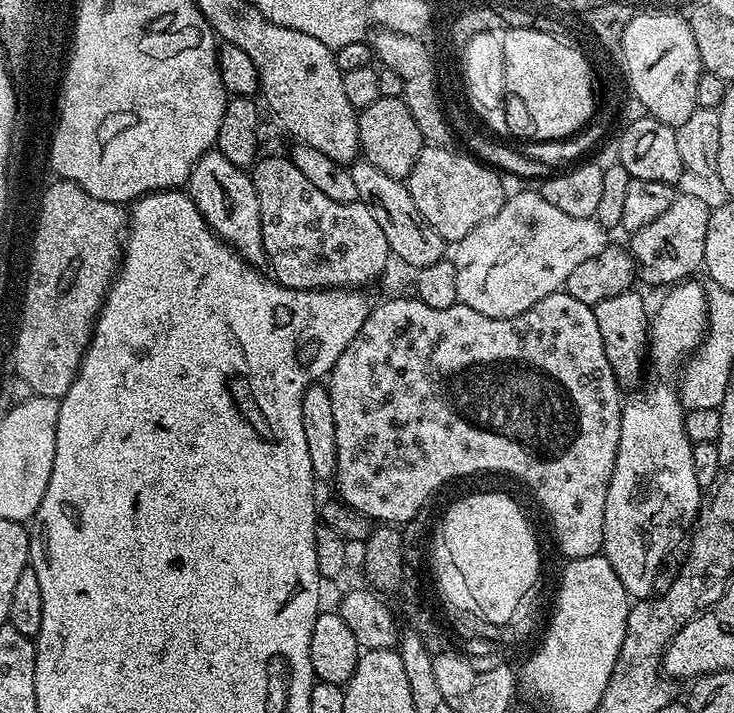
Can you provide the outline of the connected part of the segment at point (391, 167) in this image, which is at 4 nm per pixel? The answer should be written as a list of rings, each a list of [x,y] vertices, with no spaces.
[[[380,96],[370,102],[370,106],[359,109],[358,134],[363,159],[390,178],[403,182],[414,170],[418,154],[426,147],[424,135],[418,130],[418,122],[414,122],[414,114],[410,114],[406,102],[398,96]]]

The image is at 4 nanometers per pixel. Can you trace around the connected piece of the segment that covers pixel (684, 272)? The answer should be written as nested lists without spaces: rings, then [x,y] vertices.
[[[673,195],[670,207],[661,216],[654,218],[650,226],[642,226],[631,233],[630,251],[636,261],[638,276],[648,284],[675,286],[687,281],[694,272],[704,267],[706,254],[706,226],[710,204],[700,196]]]

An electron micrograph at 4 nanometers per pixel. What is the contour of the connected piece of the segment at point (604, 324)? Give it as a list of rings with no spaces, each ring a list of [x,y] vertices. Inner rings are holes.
[[[629,290],[610,298],[602,298],[592,305],[592,313],[598,321],[602,346],[606,346],[606,358],[610,362],[616,383],[624,390],[639,389],[640,379],[644,376],[644,364],[646,368],[646,357],[650,352],[650,308],[644,305],[643,298],[636,290]]]

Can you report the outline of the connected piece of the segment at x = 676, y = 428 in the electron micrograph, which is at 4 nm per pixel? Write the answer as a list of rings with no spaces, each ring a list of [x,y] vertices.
[[[656,384],[653,386],[653,388],[648,389],[646,388],[647,387],[645,387],[643,390],[637,391],[635,395],[633,395],[633,396],[637,395],[636,397],[633,398],[633,400],[625,399],[620,409],[620,437],[618,438],[618,454],[616,455],[616,461],[614,462],[614,474],[610,478],[610,486],[608,487],[608,493],[606,494],[606,518],[604,519],[604,547],[602,549],[602,554],[610,562],[610,566],[614,566],[614,574],[618,574],[618,578],[622,582],[622,586],[626,589],[629,597],[631,597],[633,601],[647,600],[649,599],[649,597],[653,595],[652,587],[654,587],[656,584],[656,575],[658,575],[660,572],[660,563],[662,563],[663,560],[666,559],[667,556],[671,554],[672,547],[674,547],[675,544],[678,543],[679,540],[683,538],[683,536],[685,539],[686,533],[689,531],[689,529],[693,527],[693,525],[695,525],[696,516],[698,515],[698,513],[700,513],[700,502],[702,499],[702,490],[698,486],[698,478],[694,478],[694,458],[692,457],[693,443],[691,440],[689,440],[688,435],[686,434],[686,430],[684,429],[684,413],[686,409],[684,405],[682,405],[680,402],[679,391],[677,391],[677,389],[673,387],[673,385],[671,388],[671,386],[668,384]]]

